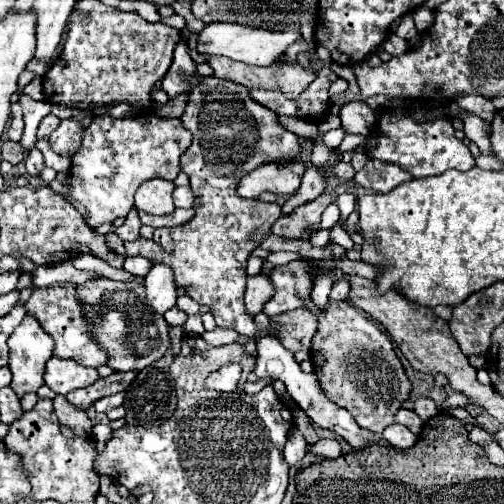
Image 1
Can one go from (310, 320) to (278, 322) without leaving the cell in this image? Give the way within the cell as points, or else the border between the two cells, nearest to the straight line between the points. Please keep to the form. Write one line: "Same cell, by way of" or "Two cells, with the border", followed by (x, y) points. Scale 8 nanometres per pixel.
Same cell, by way of (294, 320)

